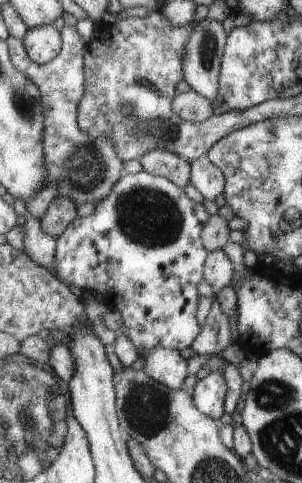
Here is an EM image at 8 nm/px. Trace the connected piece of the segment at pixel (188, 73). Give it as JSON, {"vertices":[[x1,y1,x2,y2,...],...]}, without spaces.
{"vertices":[[205,18,194,29,184,57,184,80,190,87,214,102,227,44,222,21]]}

